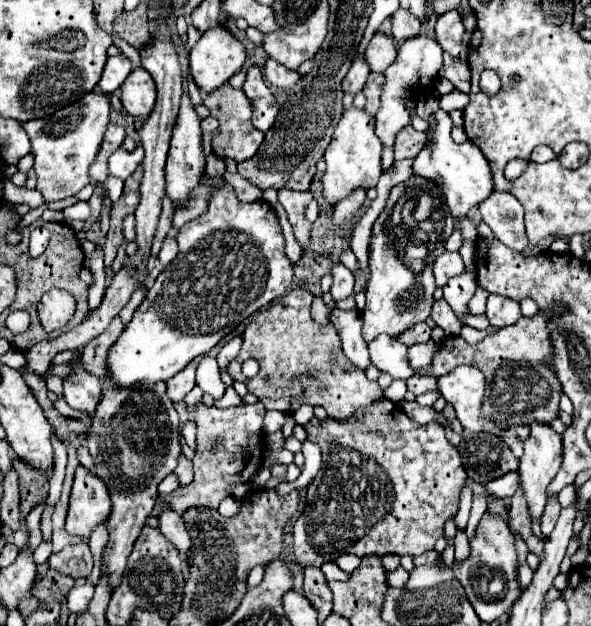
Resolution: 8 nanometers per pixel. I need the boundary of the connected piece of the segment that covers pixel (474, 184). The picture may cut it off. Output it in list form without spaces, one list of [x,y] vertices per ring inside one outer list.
[[[439,108],[437,120],[439,120],[439,124],[437,124],[435,132],[431,134],[431,140],[427,142],[427,146],[419,152],[419,156],[413,162],[413,174],[425,176],[425,178],[437,182],[443,188],[443,194],[447,198],[447,206],[449,206],[453,218],[459,220],[463,214],[469,212],[469,208],[479,206],[485,198],[491,196],[491,192],[495,190],[493,174],[491,174],[491,166],[489,166],[487,158],[471,140],[467,140],[465,144],[455,144],[451,140],[453,124],[448,113]]]

